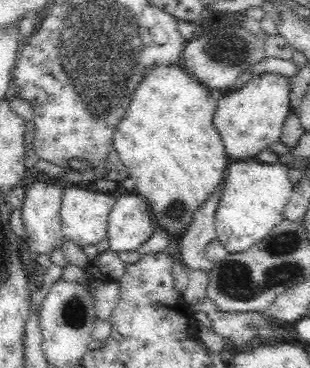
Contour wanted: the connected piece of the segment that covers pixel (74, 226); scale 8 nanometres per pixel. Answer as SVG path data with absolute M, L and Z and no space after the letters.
M64 187L60 201L61 230L76 245L96 245L107 237L107 218L115 197L108 192Z

